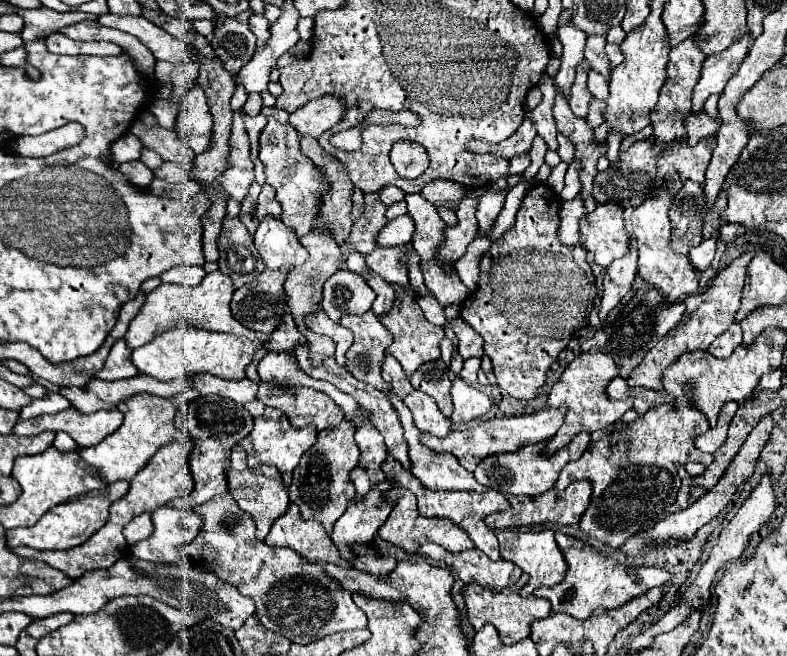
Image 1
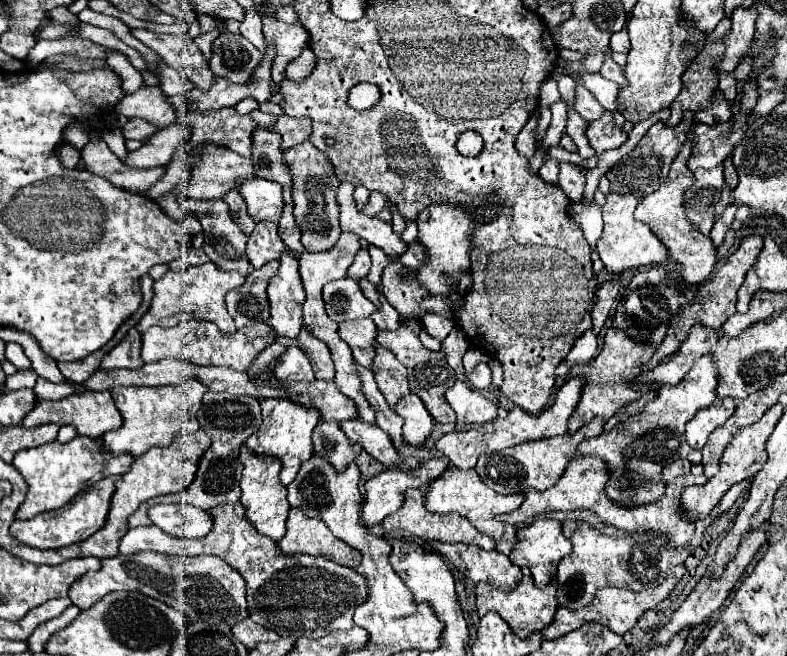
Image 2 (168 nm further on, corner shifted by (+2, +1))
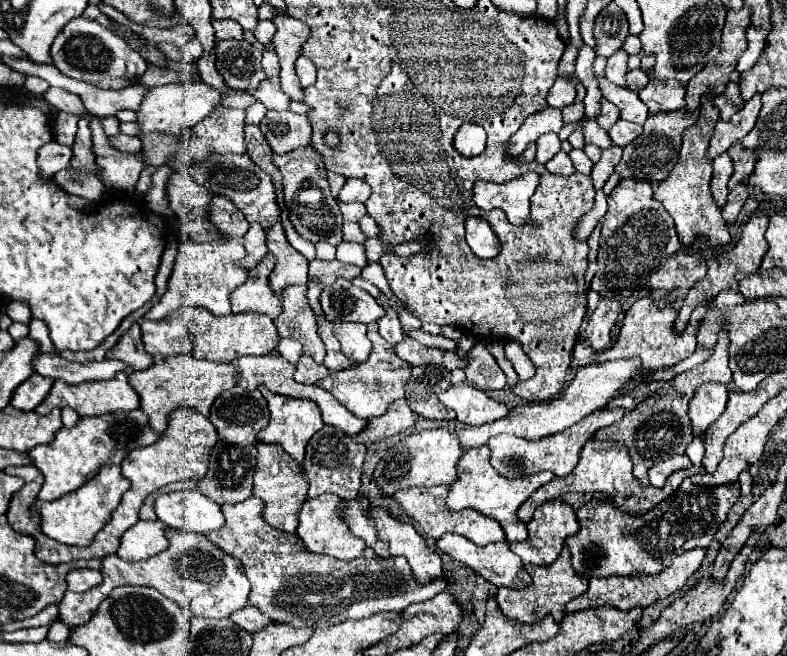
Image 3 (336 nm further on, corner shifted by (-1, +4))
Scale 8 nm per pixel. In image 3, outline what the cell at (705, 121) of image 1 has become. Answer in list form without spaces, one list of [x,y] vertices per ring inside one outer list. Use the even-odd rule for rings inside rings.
[[[733,81],[725,87],[725,91],[723,91],[721,95],[715,97],[713,103],[717,105],[719,115],[721,115],[723,121],[731,119],[731,117],[733,117],[739,109],[743,109],[743,105],[745,105],[745,101],[743,101],[743,97],[741,97],[741,91],[739,91],[739,85],[733,83]]]

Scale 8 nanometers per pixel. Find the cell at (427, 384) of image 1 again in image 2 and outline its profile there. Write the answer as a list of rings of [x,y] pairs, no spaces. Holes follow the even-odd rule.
[[[444,360],[414,366],[408,376],[410,390],[426,404],[436,422],[456,422],[456,414],[444,398],[444,392],[456,382],[456,372]]]

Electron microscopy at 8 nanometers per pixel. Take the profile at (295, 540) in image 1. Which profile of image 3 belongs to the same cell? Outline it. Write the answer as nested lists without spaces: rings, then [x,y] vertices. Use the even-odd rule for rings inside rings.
[[[321,495],[315,499],[307,499],[307,505],[303,505],[303,511],[299,513],[299,527],[297,527],[297,535],[303,539],[305,547],[313,553],[331,555],[337,559],[357,559],[357,557],[377,555],[371,547],[365,545],[363,539],[359,539],[351,533],[347,521],[337,511],[339,501],[341,499],[335,495]]]

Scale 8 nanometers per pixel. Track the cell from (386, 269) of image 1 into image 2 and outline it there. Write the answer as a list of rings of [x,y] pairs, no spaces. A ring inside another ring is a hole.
[[[362,248],[362,250],[356,254],[356,260],[354,260],[354,264],[350,266],[348,276],[360,280],[360,278],[364,278],[368,272],[370,272],[370,254],[368,254],[368,248]]]

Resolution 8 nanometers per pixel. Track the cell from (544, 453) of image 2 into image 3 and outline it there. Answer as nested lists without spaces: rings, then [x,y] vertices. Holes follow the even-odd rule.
[[[617,407],[617,409],[599,409],[587,417],[583,417],[579,423],[567,427],[565,431],[561,431],[559,435],[549,435],[547,439],[539,439],[539,441],[525,441],[517,435],[493,435],[487,443],[491,447],[491,465],[493,469],[509,479],[515,477],[523,477],[523,475],[533,475],[539,471],[555,471],[557,477],[565,477],[569,475],[577,461],[579,461],[579,453],[583,449],[583,445],[593,437],[595,431],[599,431],[601,427],[607,427],[615,421],[619,421],[625,415],[625,409]]]

